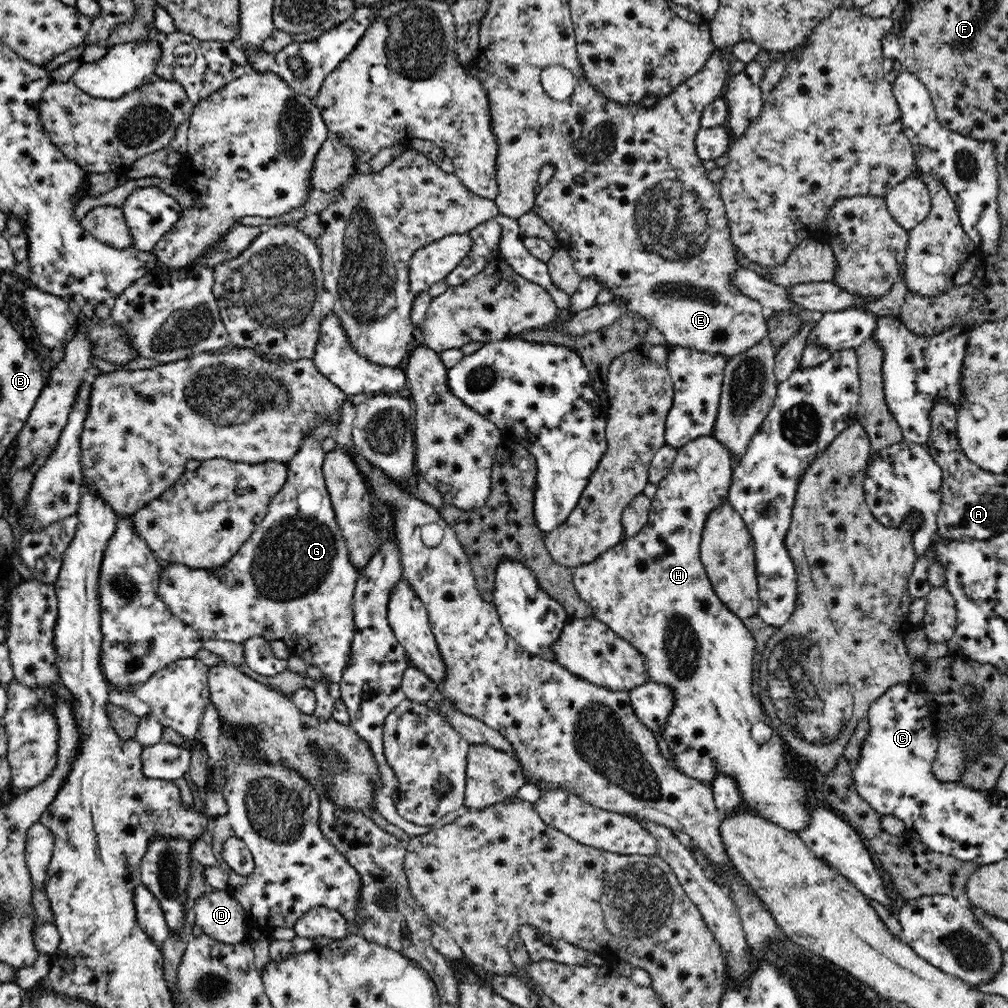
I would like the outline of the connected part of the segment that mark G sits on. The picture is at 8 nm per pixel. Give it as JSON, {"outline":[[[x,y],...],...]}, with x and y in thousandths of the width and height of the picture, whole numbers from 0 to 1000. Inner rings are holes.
{"outline":[[[308,428],[301,435],[297,447],[285,458],[286,474],[282,478],[282,482],[278,488],[274,489],[274,492],[271,492],[263,513],[251,526],[251,529],[240,541],[240,544],[234,548],[234,551],[229,556],[226,556],[225,560],[214,564],[192,564],[183,560],[169,560],[160,569],[158,591],[165,601],[167,601],[167,605],[171,606],[171,610],[175,610],[177,615],[192,623],[201,635],[225,635],[226,637],[235,638],[241,638],[243,635],[251,632],[259,632],[266,636],[279,635],[284,638],[291,651],[298,652],[302,657],[313,661],[313,663],[317,664],[323,670],[323,674],[327,678],[336,678],[341,663],[344,662],[344,657],[348,654],[348,641],[353,623],[350,608],[350,592],[355,573],[357,573],[357,566],[347,557],[343,537],[333,518],[328,494],[324,487],[320,471],[321,453],[322,449],[318,443],[318,439],[312,434],[312,429]]]}

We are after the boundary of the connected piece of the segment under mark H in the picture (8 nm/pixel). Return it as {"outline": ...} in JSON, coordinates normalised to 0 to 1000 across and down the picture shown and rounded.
{"outline":[[[705,432],[695,433],[693,436],[686,437],[683,440],[676,442],[673,445],[670,457],[667,459],[667,466],[652,480],[652,487],[649,493],[646,495],[646,503],[644,508],[643,518],[635,525],[635,528],[631,532],[627,532],[625,535],[618,534],[611,542],[603,544],[601,548],[594,554],[591,554],[589,558],[585,560],[579,560],[573,563],[569,563],[568,579],[571,588],[575,591],[575,594],[583,598],[586,603],[586,609],[591,614],[597,616],[597,618],[603,623],[607,624],[611,630],[622,635],[631,645],[634,645],[641,653],[642,666],[644,669],[645,677],[652,677],[653,679],[662,679],[667,684],[667,689],[669,689],[669,700],[663,709],[663,714],[659,720],[659,734],[663,738],[663,742],[667,747],[665,755],[666,759],[673,765],[679,767],[685,772],[690,773],[692,776],[705,780],[708,772],[712,768],[721,768],[725,770],[735,788],[735,794],[737,794],[741,800],[742,806],[746,806],[748,809],[759,812],[762,815],[767,815],[780,823],[794,826],[798,824],[800,819],[804,817],[804,801],[802,801],[802,790],[800,789],[800,778],[798,774],[792,772],[792,767],[788,766],[788,755],[784,752],[780,752],[780,746],[778,746],[778,738],[776,738],[776,732],[773,728],[765,729],[764,733],[757,738],[753,738],[746,732],[746,720],[750,716],[759,716],[764,718],[764,711],[759,707],[756,697],[748,690],[746,687],[746,669],[748,669],[748,648],[751,644],[749,633],[740,624],[737,619],[737,615],[730,611],[718,598],[712,594],[698,560],[694,553],[694,539],[698,524],[699,516],[702,509],[707,507],[710,503],[715,501],[716,497],[719,497],[725,481],[727,471],[727,461],[725,460],[725,448],[723,444],[720,444],[713,437]]]}

